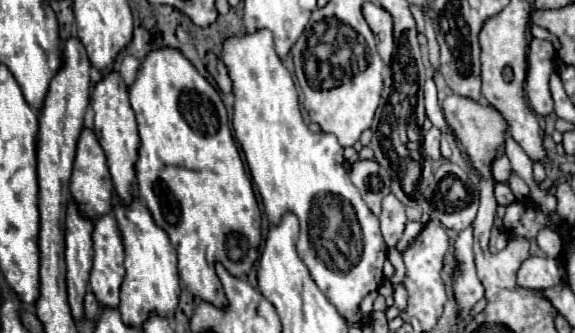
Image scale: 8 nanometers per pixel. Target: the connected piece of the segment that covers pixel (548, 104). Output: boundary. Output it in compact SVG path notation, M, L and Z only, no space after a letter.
M532 39L528 51L528 77L526 77L526 95L528 103L538 115L548 115L554 111L550 95L550 75L554 71L556 49L542 39Z

